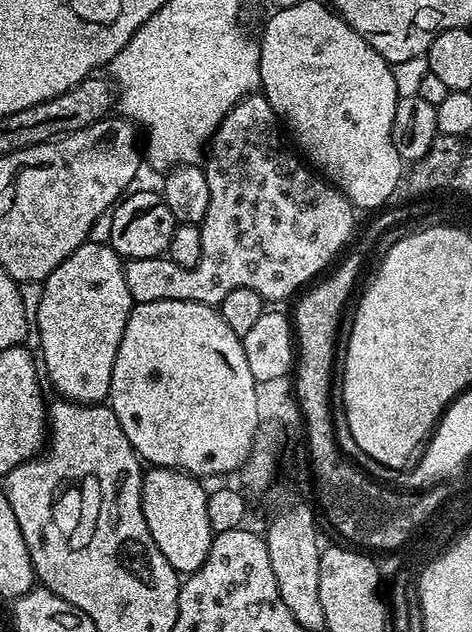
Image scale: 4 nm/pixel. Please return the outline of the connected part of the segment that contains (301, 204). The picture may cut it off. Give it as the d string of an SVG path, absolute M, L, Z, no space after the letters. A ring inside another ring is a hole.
M250 93L241 102L234 104L234 108L230 108L230 112L213 134L212 141L206 150L206 157L202 162L206 184L210 184L210 208L206 212L203 222L199 223L202 232L202 256L196 266L179 266L166 256L127 259L124 262L124 275L126 276L126 288L130 288L133 303L153 302L154 300L190 300L198 304L219 307L220 302L226 300L228 293L234 292L234 288L250 288L254 292L258 292L258 296L262 296L265 303L280 304L283 298L290 297L289 299L291 299L297 292L303 291L313 280L319 279L337 261L338 255L349 245L349 243L347 244L348 237L351 236L352 229L356 226L357 211L341 190L337 190L331 182L321 177L315 169L305 165L295 153L292 155L288 151L289 143L286 138L286 143L284 143L283 137L285 138L282 133L282 123L277 118L274 108L270 108L270 104L264 99L263 93Z

